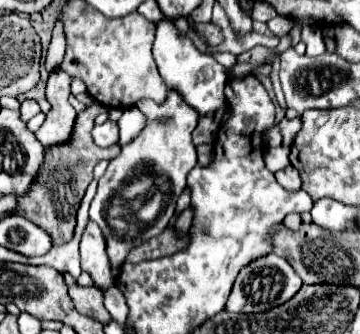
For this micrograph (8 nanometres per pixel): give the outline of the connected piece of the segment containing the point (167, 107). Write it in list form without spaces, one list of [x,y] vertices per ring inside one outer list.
[[[168,90],[168,98],[162,102],[162,104],[156,104],[152,100],[138,100],[136,102],[138,110],[146,116],[146,126],[144,130],[126,146],[122,146],[122,152],[110,160],[108,168],[106,168],[106,174],[100,178],[98,182],[98,192],[92,200],[92,206],[90,206],[90,220],[94,220],[104,236],[106,236],[106,242],[108,242],[108,256],[110,256],[110,262],[112,262],[112,268],[120,268],[124,264],[124,258],[128,254],[128,250],[132,246],[136,246],[138,242],[144,242],[156,234],[160,234],[166,226],[168,226],[168,210],[162,214],[162,218],[158,218],[148,230],[146,234],[140,234],[136,240],[124,240],[118,236],[116,230],[112,230],[106,222],[106,204],[110,202],[110,198],[114,196],[116,188],[130,182],[136,174],[136,170],[154,170],[154,172],[160,172],[160,174],[166,174],[172,182],[172,188],[174,188],[174,194],[180,194],[184,188],[186,188],[186,174],[196,166],[196,148],[192,144],[192,130],[196,128],[198,124],[198,118],[200,114],[194,112],[194,108],[190,108],[182,96],[176,92],[176,90]]]

